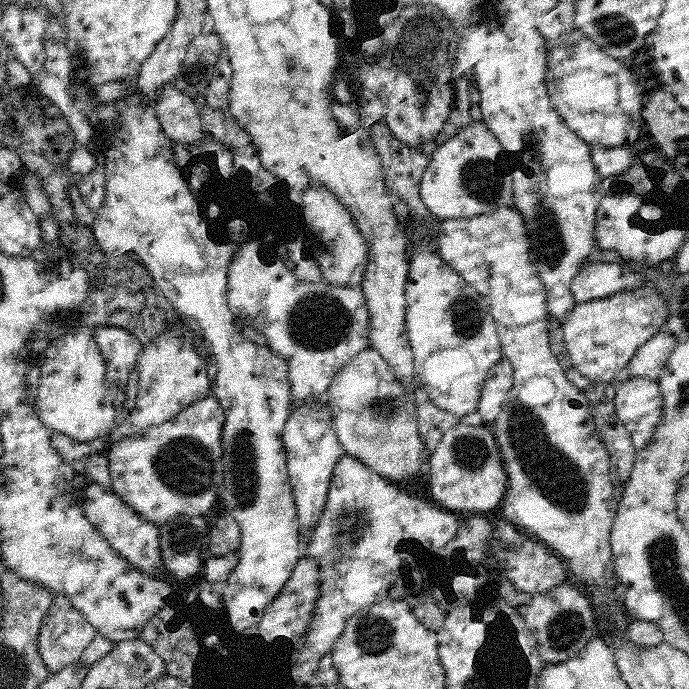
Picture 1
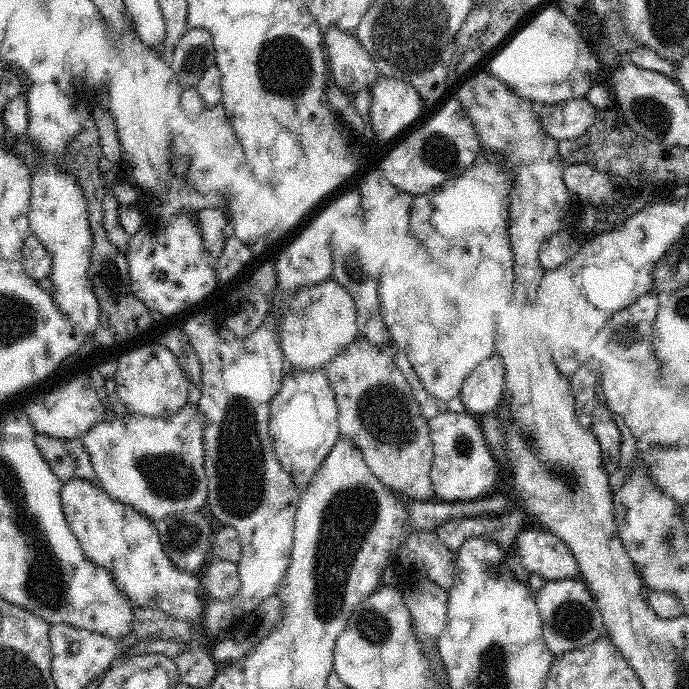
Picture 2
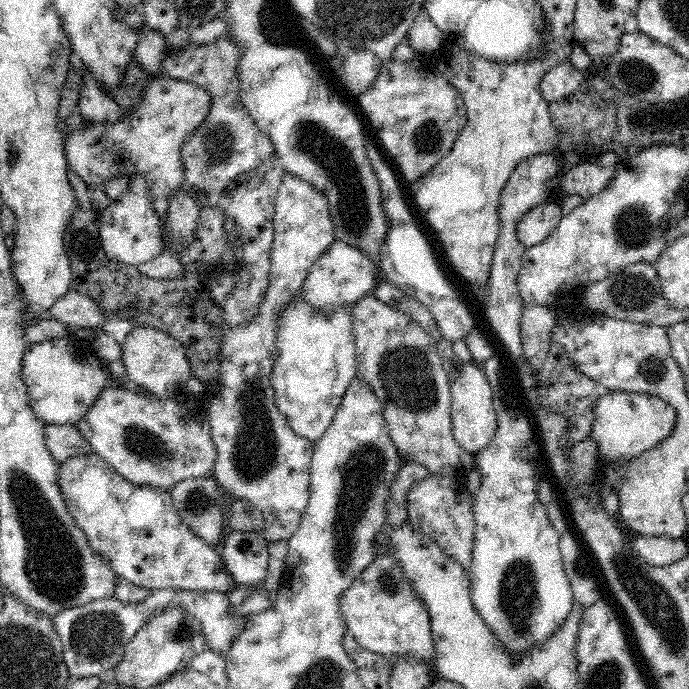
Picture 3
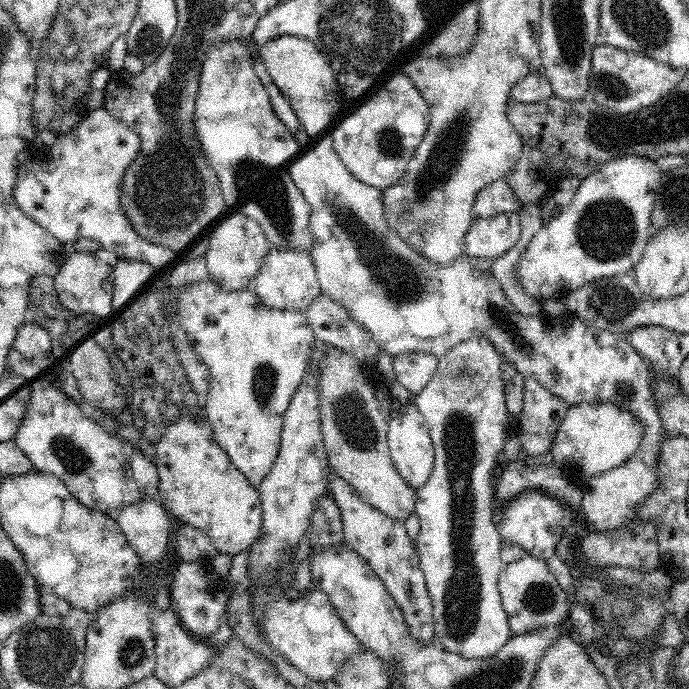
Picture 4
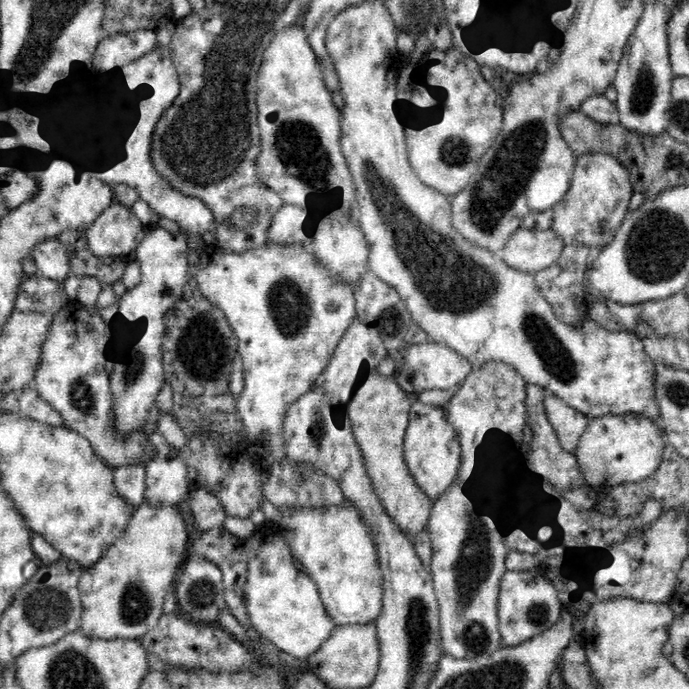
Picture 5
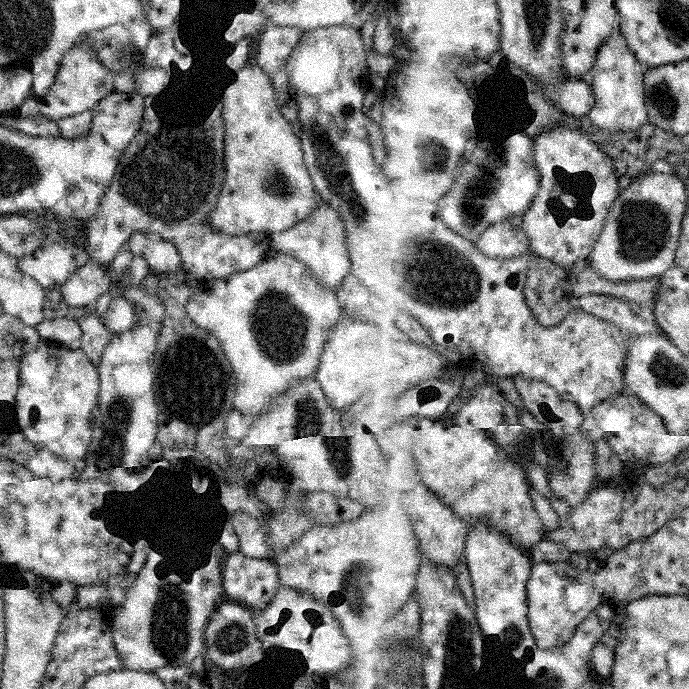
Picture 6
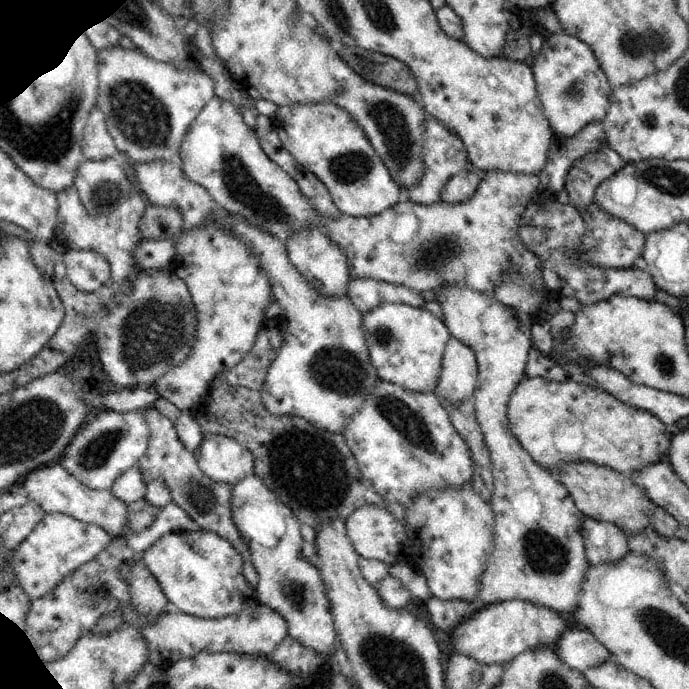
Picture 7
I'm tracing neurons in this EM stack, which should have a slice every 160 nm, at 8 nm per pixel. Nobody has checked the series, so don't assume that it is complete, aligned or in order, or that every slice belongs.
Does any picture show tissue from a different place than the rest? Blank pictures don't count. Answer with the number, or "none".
none

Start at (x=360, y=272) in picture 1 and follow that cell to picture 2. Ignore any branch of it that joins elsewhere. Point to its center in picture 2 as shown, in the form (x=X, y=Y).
(x=305, y=250)

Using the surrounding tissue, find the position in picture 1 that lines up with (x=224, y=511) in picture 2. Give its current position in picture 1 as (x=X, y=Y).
(x=224, y=505)

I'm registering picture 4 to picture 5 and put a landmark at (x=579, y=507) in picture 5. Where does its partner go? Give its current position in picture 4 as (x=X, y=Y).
(x=564, y=489)

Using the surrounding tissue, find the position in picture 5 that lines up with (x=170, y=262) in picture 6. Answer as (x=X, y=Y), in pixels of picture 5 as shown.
(x=188, y=221)

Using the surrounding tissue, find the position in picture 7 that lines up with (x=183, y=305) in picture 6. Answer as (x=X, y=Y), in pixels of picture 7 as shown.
(x=256, y=421)

